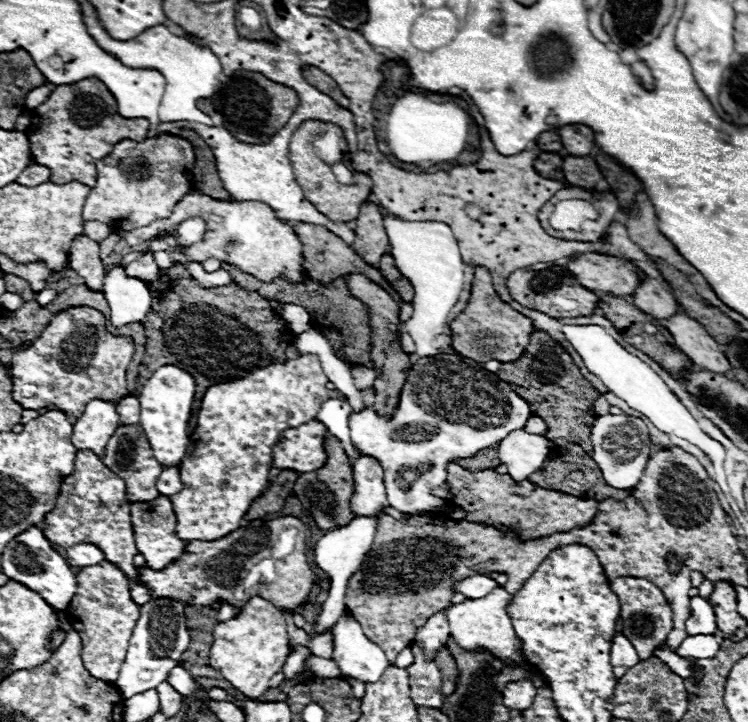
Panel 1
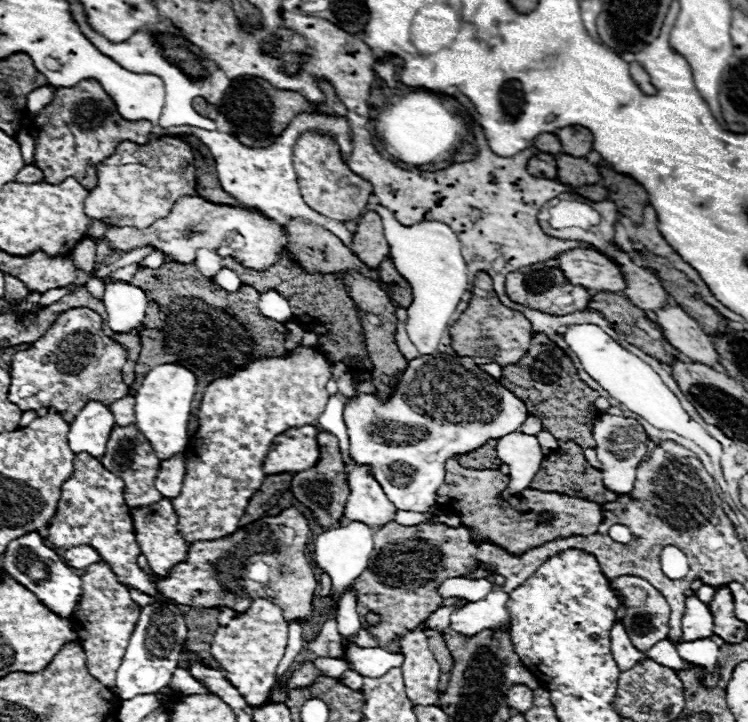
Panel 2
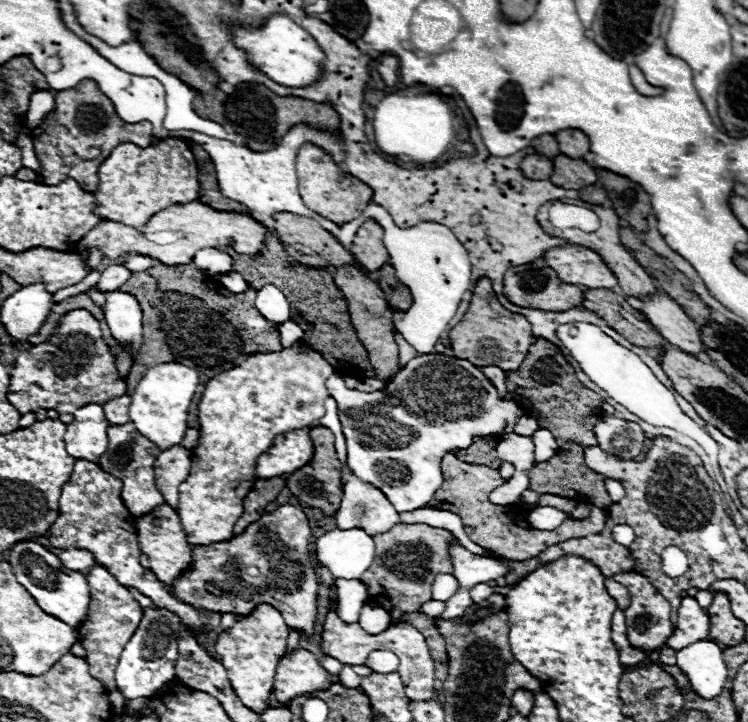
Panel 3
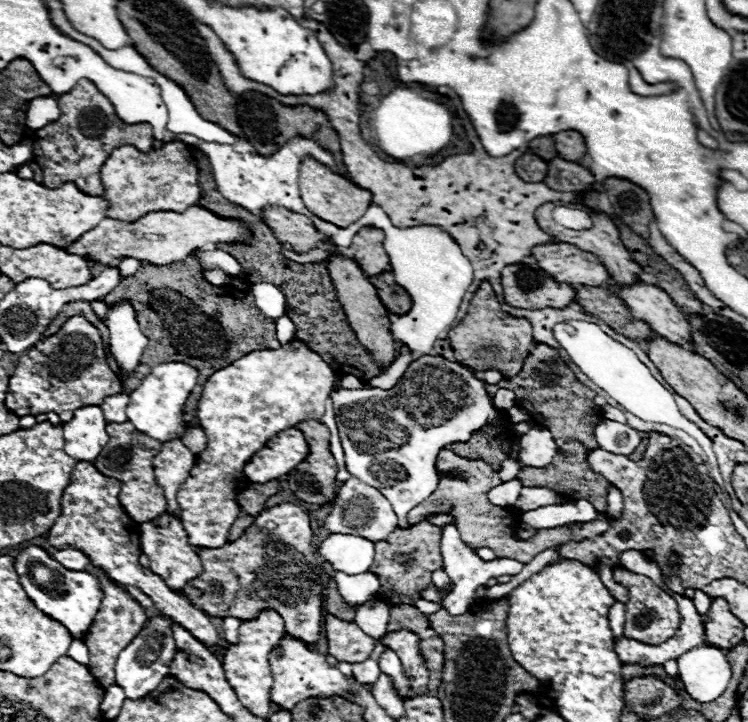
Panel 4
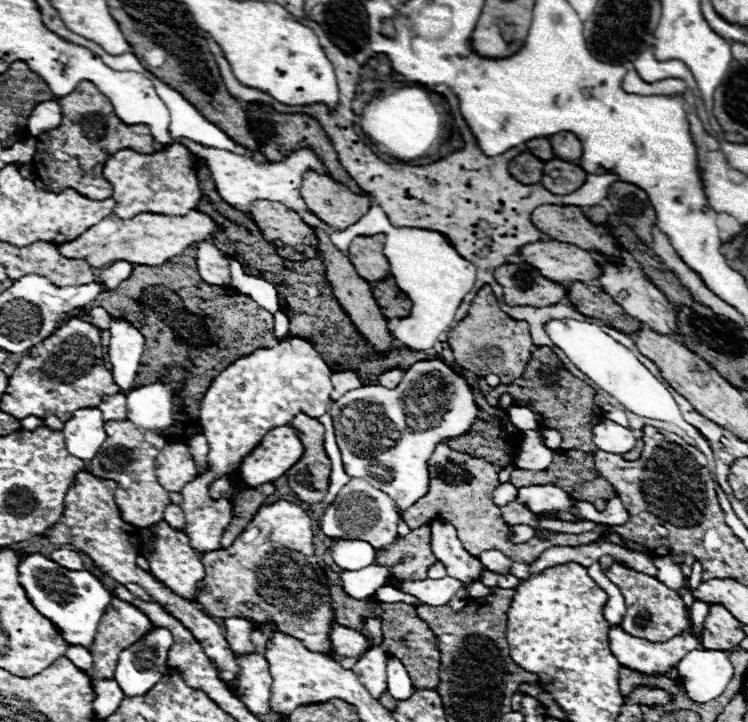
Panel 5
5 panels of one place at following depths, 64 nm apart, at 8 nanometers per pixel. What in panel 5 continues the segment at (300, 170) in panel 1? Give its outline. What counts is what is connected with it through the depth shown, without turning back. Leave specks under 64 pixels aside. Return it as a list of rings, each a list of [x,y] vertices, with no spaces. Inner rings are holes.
[[[306,170],[300,184],[300,194],[320,220],[336,230],[344,230],[358,222],[370,208],[368,194],[354,194],[348,186],[332,180],[326,172]]]

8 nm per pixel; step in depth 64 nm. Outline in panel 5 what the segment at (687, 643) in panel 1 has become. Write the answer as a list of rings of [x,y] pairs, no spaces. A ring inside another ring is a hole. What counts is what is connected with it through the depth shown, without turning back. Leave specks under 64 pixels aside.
[[[702,648],[684,656],[678,664],[678,672],[686,694],[696,702],[708,702],[726,690],[732,678],[732,664],[726,652]]]

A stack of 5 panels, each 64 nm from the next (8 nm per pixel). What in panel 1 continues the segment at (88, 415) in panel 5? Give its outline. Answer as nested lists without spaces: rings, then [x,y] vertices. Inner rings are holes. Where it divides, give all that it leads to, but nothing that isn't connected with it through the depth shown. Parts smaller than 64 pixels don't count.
[[[90,400],[82,418],[74,424],[72,442],[78,450],[92,450],[102,456],[110,436],[120,426],[120,416],[116,412],[120,400]]]

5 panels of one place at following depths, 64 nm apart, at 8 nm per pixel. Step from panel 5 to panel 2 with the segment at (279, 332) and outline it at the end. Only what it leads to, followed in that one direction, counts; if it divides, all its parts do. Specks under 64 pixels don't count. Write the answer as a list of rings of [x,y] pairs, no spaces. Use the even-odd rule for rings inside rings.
[[[286,322],[286,348],[292,350],[294,346],[300,346],[304,336],[304,330],[292,322]]]

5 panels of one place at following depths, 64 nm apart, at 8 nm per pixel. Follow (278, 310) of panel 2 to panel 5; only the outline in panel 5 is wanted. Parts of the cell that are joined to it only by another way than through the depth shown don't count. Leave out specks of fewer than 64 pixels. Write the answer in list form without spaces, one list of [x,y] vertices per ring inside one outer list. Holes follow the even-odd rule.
[[[228,258],[228,264],[230,264],[231,274],[230,285],[233,288],[236,288],[240,294],[248,294],[260,308],[264,308],[270,314],[276,314],[276,310],[280,310],[278,292],[270,282],[248,276],[243,266],[240,266],[240,262],[236,262],[234,258]]]

